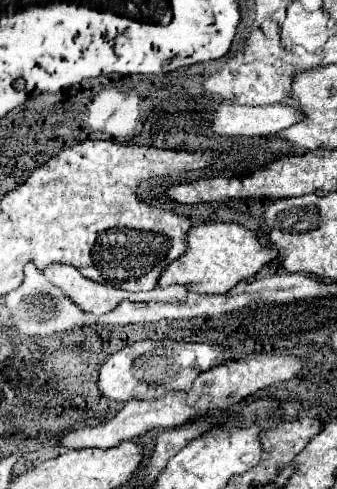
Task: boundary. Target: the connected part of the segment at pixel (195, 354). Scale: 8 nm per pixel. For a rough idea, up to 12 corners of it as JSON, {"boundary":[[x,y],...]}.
{"boundary":[[140,340],[102,366],[98,388],[120,402],[190,390],[224,348]]}

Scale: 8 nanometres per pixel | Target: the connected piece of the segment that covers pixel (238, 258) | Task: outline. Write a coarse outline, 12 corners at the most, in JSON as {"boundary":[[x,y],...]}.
{"boundary":[[204,222],[158,286],[226,294],[276,258],[240,224]]}

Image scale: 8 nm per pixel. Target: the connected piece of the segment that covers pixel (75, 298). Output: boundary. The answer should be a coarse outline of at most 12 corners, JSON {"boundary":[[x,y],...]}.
{"boundary":[[52,264],[44,276],[72,302],[106,314],[132,292],[84,278],[74,266]]}

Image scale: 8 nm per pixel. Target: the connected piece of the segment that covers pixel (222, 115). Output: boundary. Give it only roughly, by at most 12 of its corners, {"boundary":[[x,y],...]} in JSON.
{"boundary":[[288,106],[212,112],[216,136],[268,136],[302,120]]}

